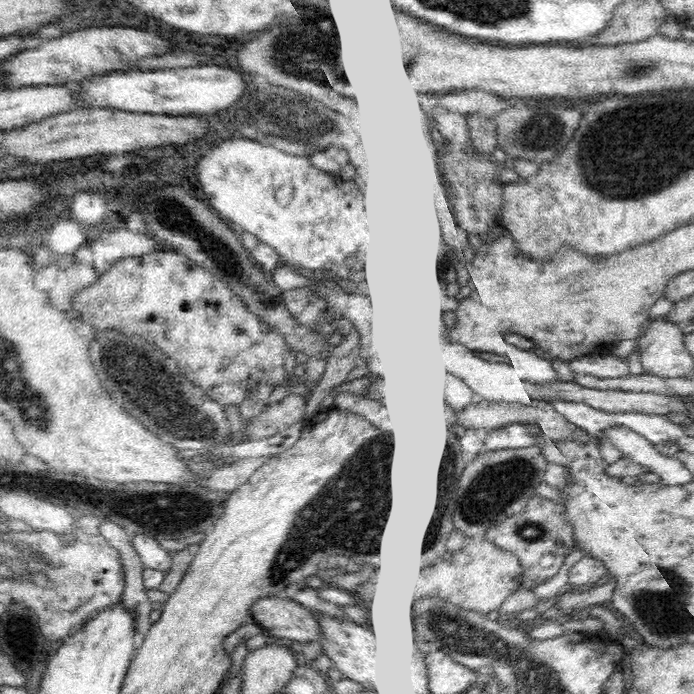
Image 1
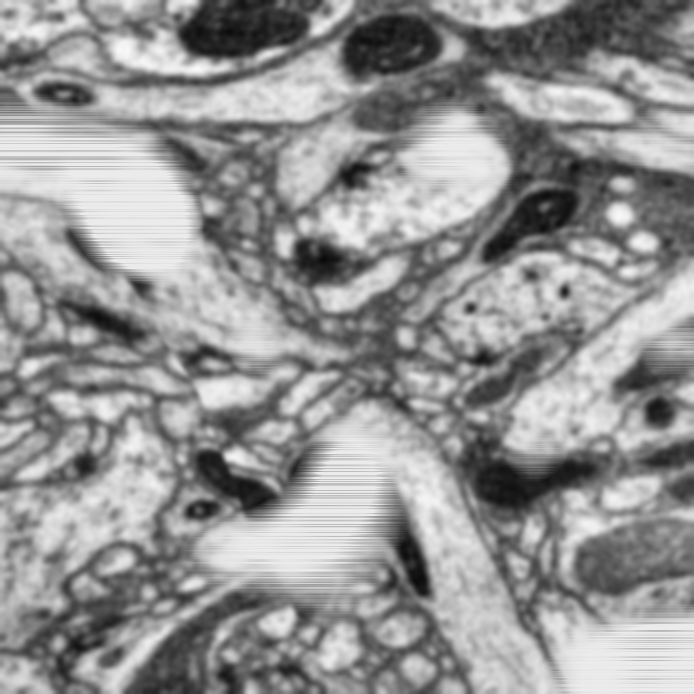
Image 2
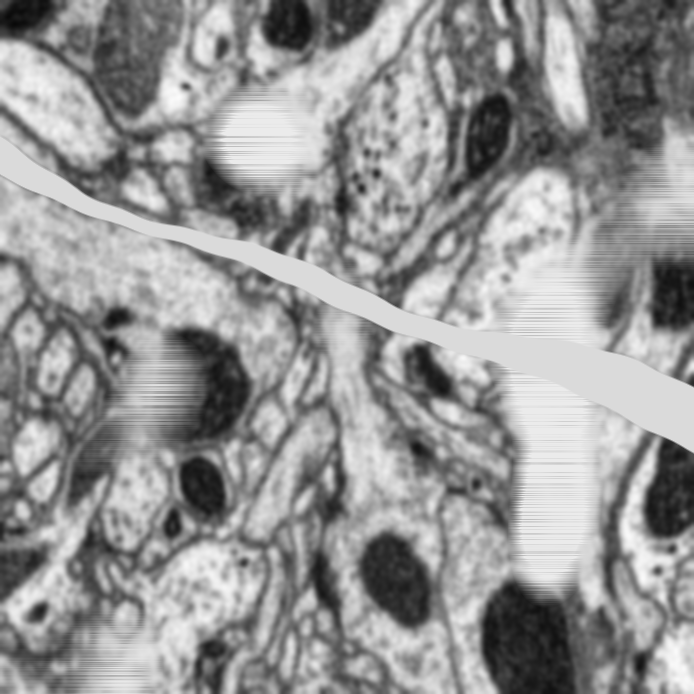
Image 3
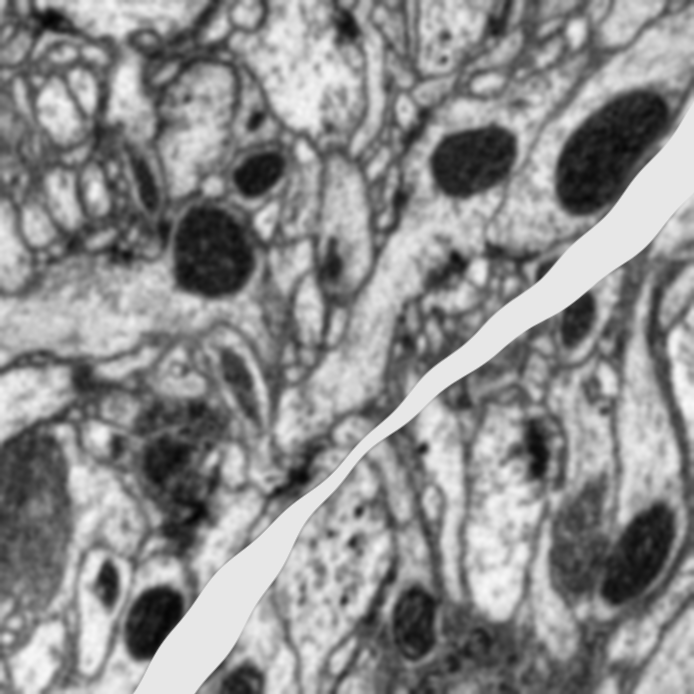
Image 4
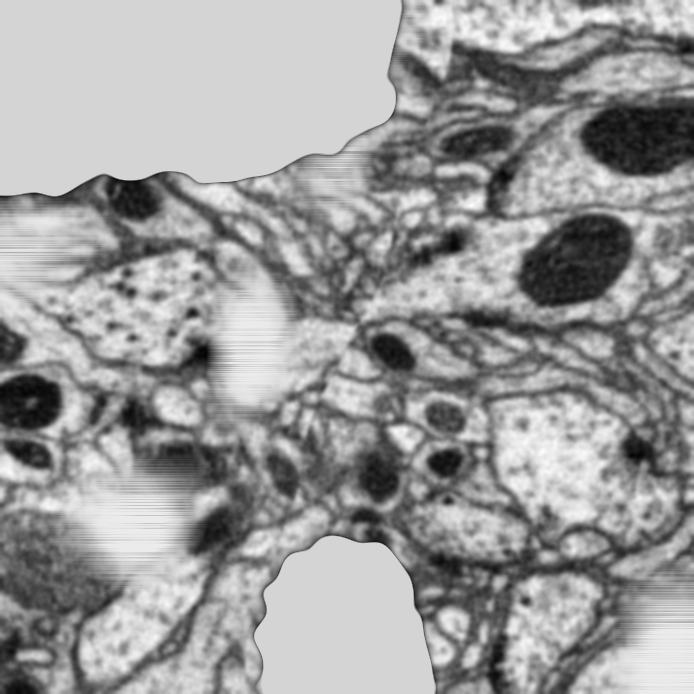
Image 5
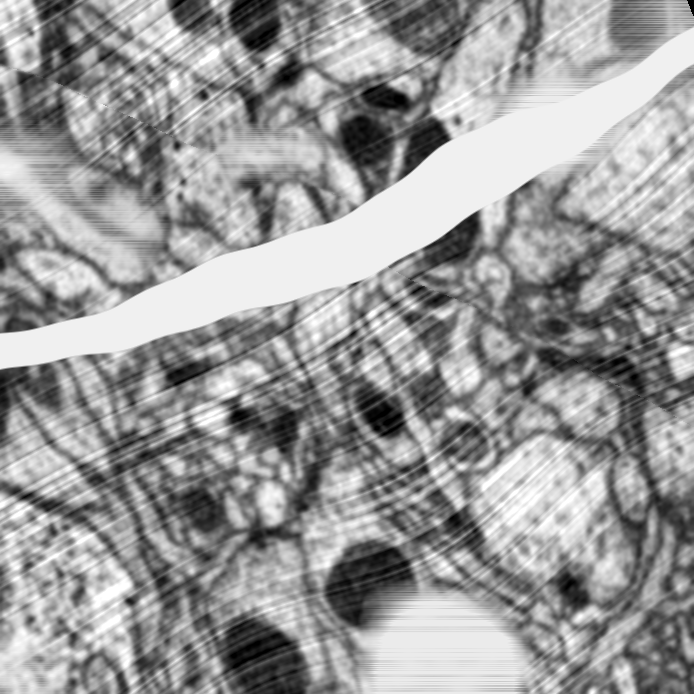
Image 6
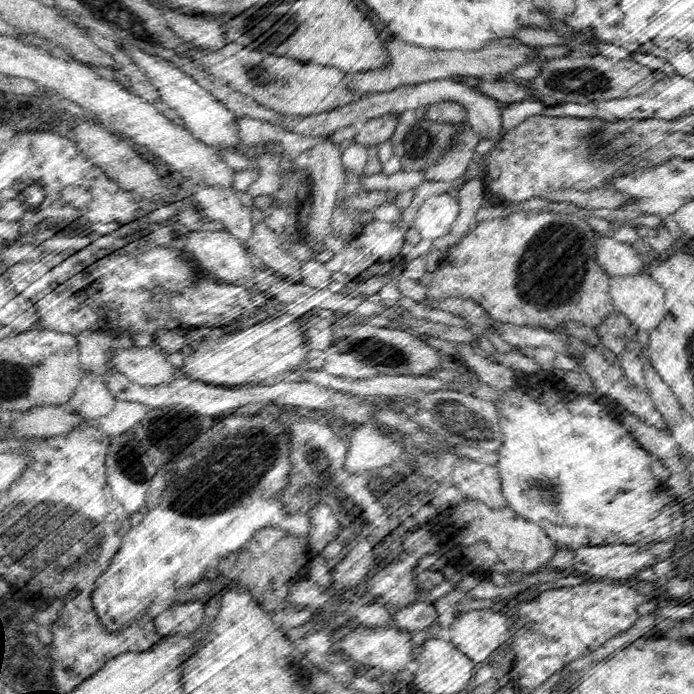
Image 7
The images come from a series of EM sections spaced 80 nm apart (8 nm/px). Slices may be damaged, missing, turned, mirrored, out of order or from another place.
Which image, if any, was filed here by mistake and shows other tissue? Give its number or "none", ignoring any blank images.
none

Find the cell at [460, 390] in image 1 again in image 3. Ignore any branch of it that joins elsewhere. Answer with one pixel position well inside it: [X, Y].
[317, 387]

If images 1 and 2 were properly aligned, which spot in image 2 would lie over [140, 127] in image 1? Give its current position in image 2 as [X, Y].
[557, 133]

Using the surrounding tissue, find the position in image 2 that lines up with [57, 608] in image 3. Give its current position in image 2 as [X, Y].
[121, 634]

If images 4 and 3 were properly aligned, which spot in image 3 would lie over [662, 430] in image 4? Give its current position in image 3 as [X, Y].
[626, 433]

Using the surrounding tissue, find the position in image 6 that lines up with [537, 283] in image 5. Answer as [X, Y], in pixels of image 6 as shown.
[381, 552]

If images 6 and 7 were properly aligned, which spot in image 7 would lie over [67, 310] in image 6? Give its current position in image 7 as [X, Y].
[248, 121]

